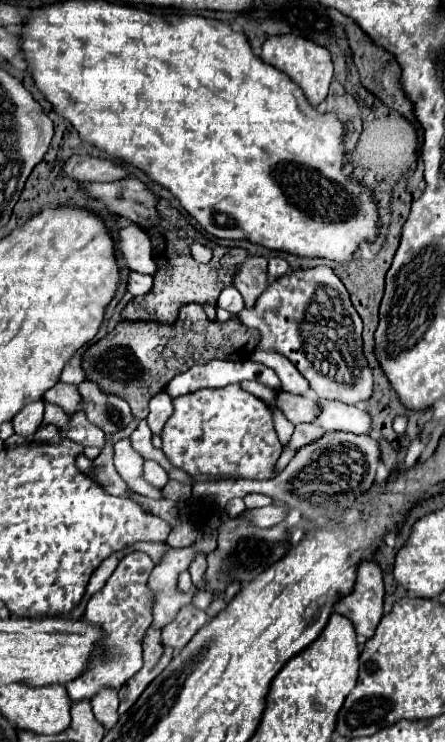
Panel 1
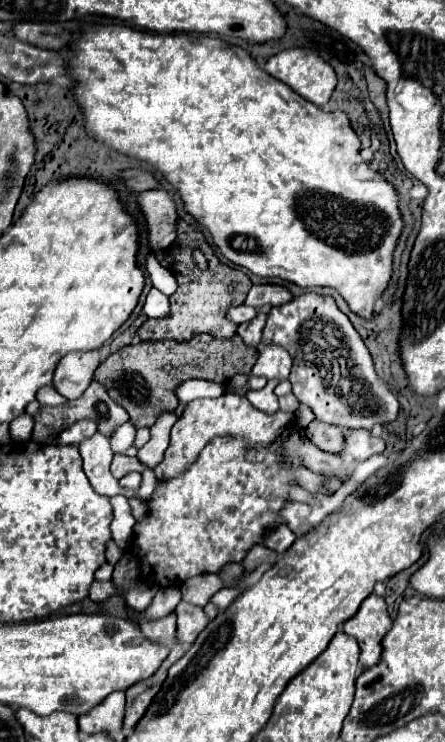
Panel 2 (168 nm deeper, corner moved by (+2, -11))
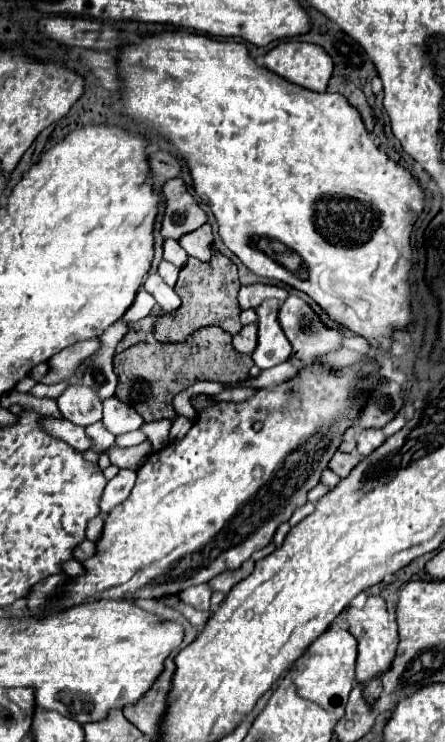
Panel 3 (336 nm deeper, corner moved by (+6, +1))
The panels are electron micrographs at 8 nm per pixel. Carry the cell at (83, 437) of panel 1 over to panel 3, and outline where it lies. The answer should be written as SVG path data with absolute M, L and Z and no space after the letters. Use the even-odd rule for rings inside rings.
M69 386L59 396L57 404L63 418L77 426L85 428L87 424L101 420L101 400L99 396L95 396L95 392L91 392L91 388Z

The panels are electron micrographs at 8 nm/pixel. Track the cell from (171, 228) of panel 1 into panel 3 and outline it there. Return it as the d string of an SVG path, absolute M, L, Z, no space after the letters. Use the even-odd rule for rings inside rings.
M211 250L209 262L189 258L187 264L181 268L179 280L175 284L175 292L177 292L177 296L181 296L183 302L175 312L157 318L157 324L153 328L155 340L183 342L191 332L195 332L201 326L209 326L209 324L215 324L215 326L227 330L229 334L239 332L239 328L241 328L241 322L239 322L241 308L237 304L239 288L241 288L241 282L239 282L237 266L229 258L225 258L221 252Z

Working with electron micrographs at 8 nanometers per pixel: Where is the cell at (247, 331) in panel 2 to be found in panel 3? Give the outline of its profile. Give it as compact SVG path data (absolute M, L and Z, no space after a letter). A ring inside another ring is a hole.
M245 324L235 336L233 336L233 346L239 352L251 354L257 346L257 324Z

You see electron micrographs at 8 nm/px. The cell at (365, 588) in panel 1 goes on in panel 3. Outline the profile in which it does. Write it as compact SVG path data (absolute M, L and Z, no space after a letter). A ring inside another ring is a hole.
M367 596L367 602L363 608L349 606L347 608L347 624L349 632L357 638L359 642L359 654L357 654L357 680L365 684L365 696L369 702L373 702L379 692L381 692L381 682L379 674L385 672L385 668L391 666L391 660L395 656L397 648L397 624L391 622L385 600L381 596Z

